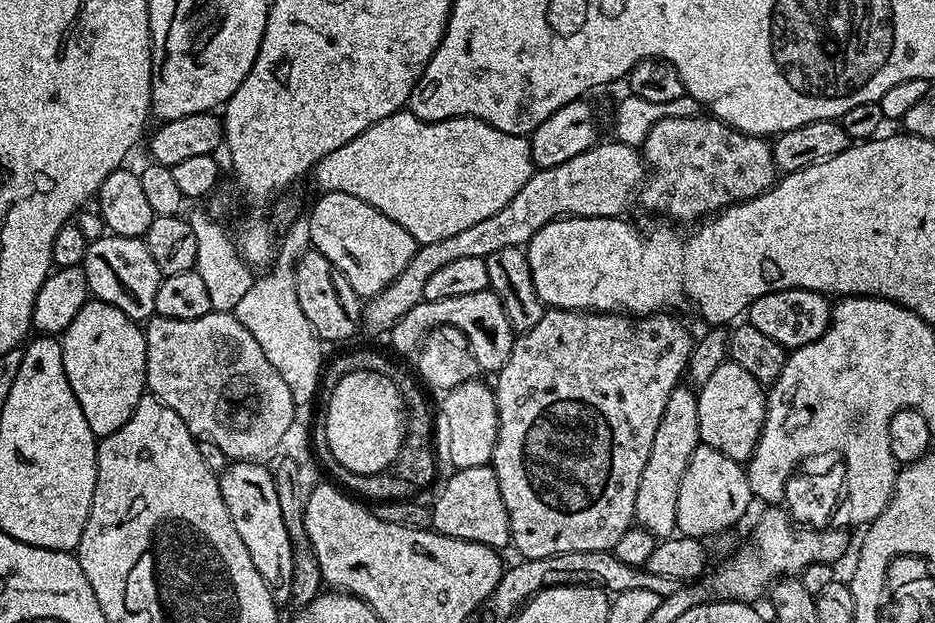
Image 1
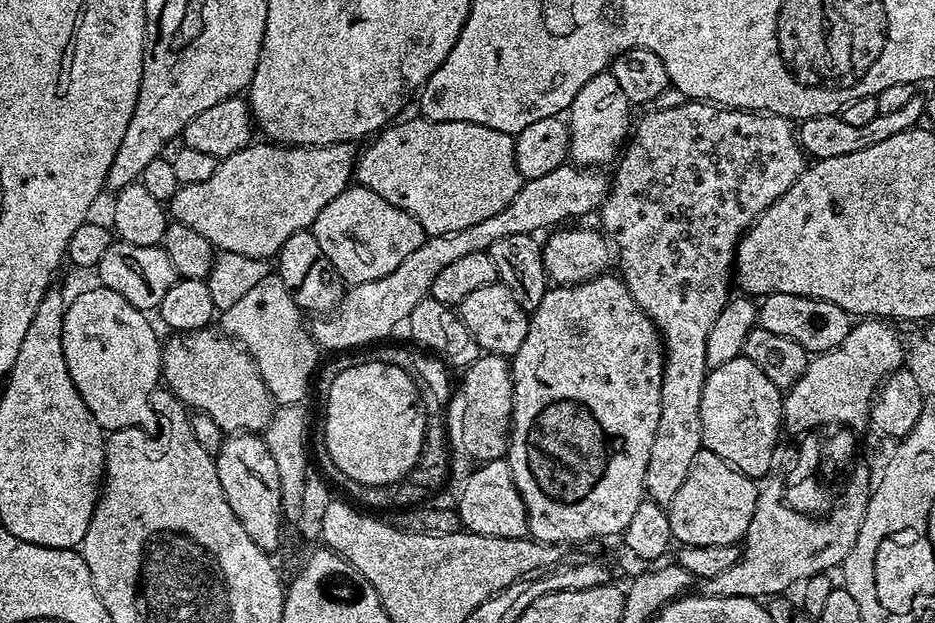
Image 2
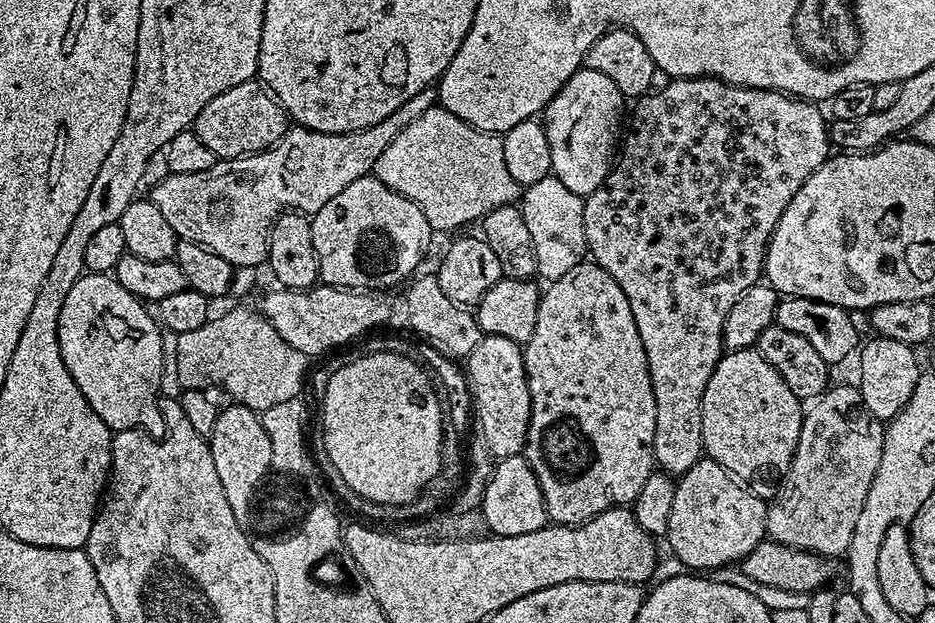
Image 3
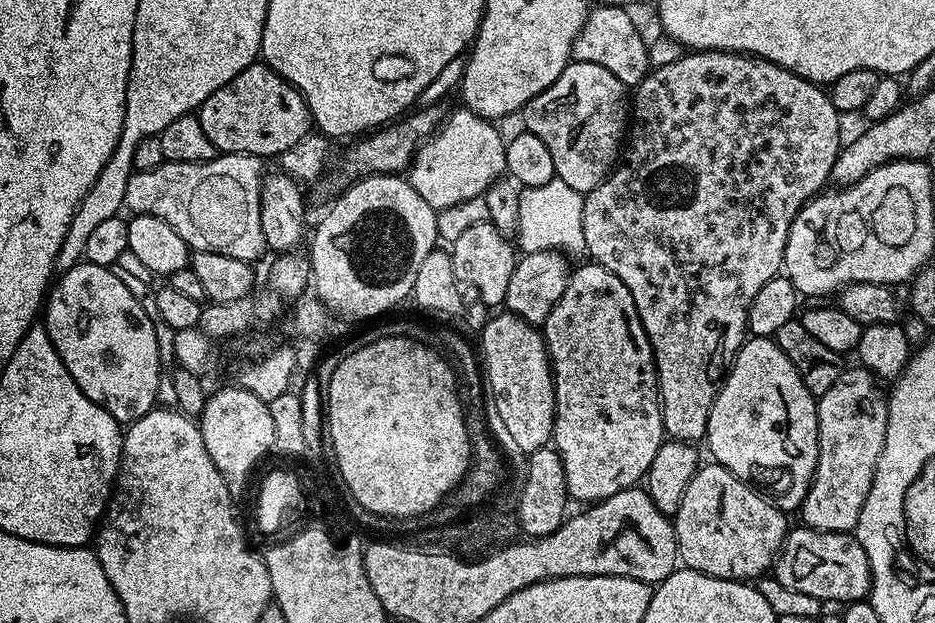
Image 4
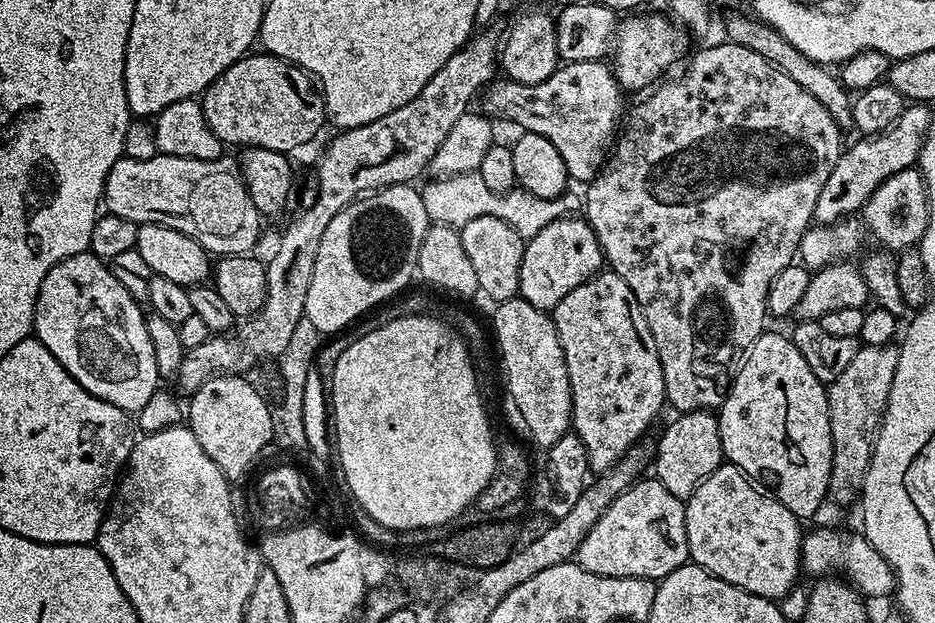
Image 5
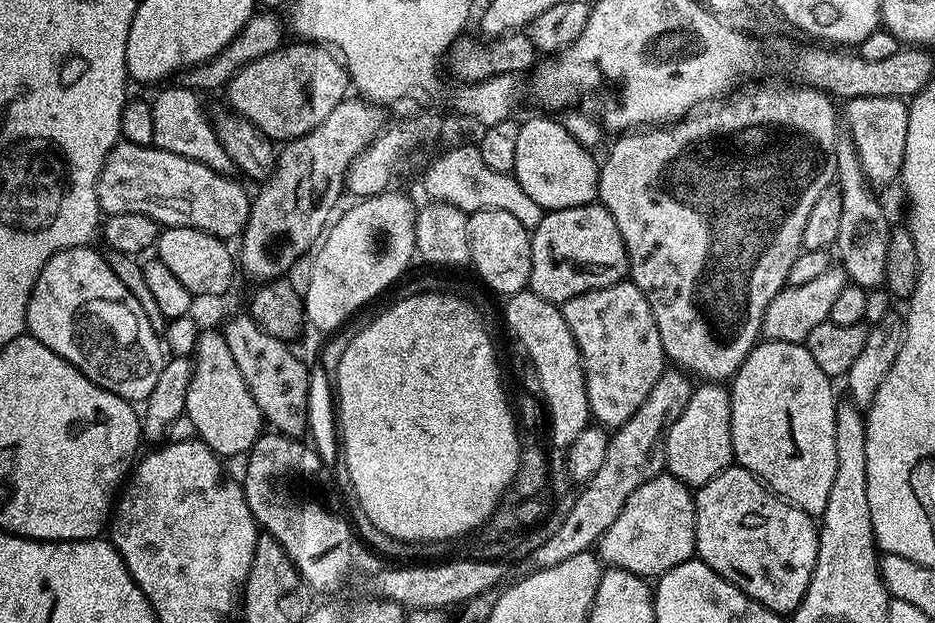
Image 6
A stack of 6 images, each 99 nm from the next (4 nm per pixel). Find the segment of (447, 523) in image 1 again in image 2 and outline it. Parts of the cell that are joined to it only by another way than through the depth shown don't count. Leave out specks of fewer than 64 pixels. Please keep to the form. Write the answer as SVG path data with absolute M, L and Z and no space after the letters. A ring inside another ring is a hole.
M507 459L486 460L473 468L476 469L460 488L460 501L454 504L461 529L483 536L525 539L528 536L528 511L522 502L522 494L518 494L514 486Z

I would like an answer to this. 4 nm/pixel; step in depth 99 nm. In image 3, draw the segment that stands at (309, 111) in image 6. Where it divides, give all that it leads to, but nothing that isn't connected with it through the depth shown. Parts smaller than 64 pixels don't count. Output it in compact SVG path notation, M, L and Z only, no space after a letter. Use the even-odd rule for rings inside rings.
M259 79L238 82L230 90L222 90L218 98L210 98L198 114L194 130L209 150L221 160L235 160L237 156L251 156L254 152L265 152L282 139L290 127L290 117L264 87Z

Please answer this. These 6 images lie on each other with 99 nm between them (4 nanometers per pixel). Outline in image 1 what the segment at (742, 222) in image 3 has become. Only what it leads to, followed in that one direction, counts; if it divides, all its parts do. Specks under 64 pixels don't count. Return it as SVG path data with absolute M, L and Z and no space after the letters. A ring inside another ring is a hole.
M704 114L664 118L646 134L642 145L644 162L650 171L638 200L650 211L661 212L664 215L661 217L672 222L703 221L723 212L731 204L761 196L776 183L778 169L772 150L773 145L765 137L747 136ZM678 386L672 391L654 434L654 446L650 446L650 458L642 470L642 482L638 482L638 498L634 498L635 523L657 538L671 537L677 531L678 486L694 450L701 445L696 397L697 393L688 386Z

